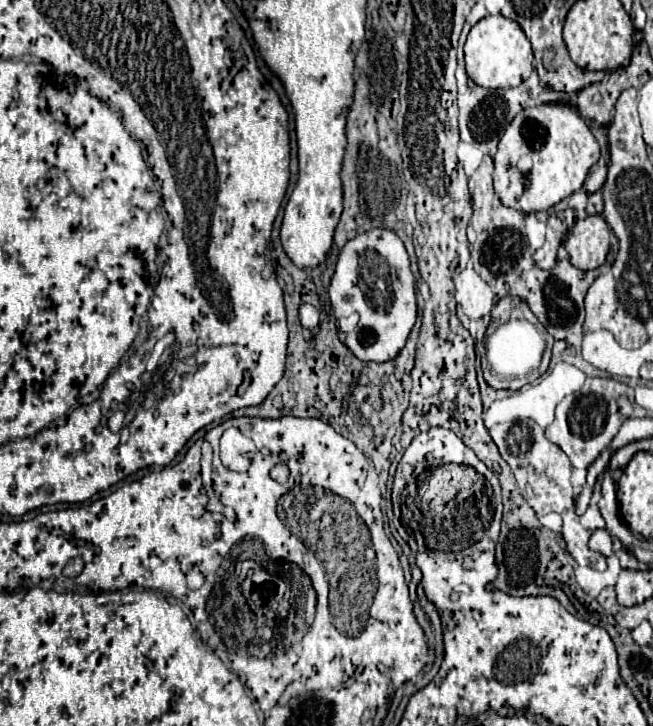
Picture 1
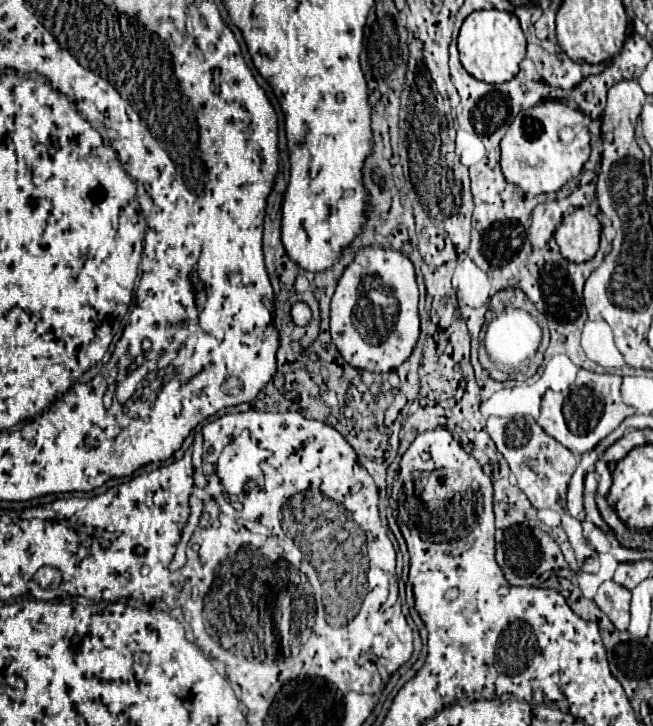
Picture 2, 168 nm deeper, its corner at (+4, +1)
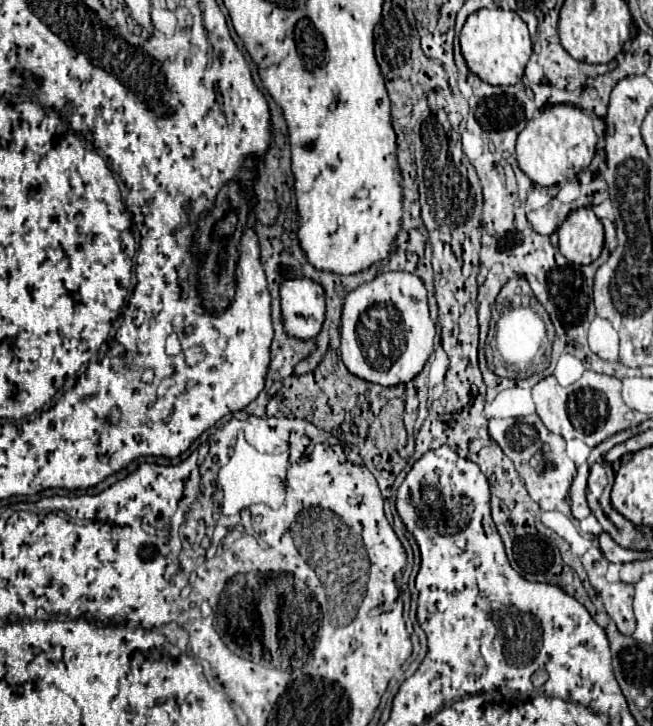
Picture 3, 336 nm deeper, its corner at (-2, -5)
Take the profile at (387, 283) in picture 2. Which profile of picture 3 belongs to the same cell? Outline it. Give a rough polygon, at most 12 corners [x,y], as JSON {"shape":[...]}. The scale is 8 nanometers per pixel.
{"shape":[[419,276],[345,298],[341,358],[379,386],[413,380],[435,324]]}

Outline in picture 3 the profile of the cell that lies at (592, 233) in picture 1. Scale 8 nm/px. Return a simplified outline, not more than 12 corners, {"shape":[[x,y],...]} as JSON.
{"shape":[[575,208],[557,230],[559,252],[591,264],[603,250],[603,224]]}

